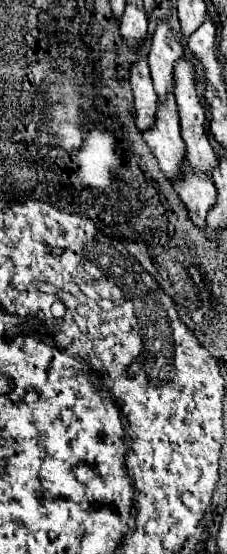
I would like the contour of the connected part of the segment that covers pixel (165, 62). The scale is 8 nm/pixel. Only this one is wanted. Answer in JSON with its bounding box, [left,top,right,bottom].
[147,20,183,98]

